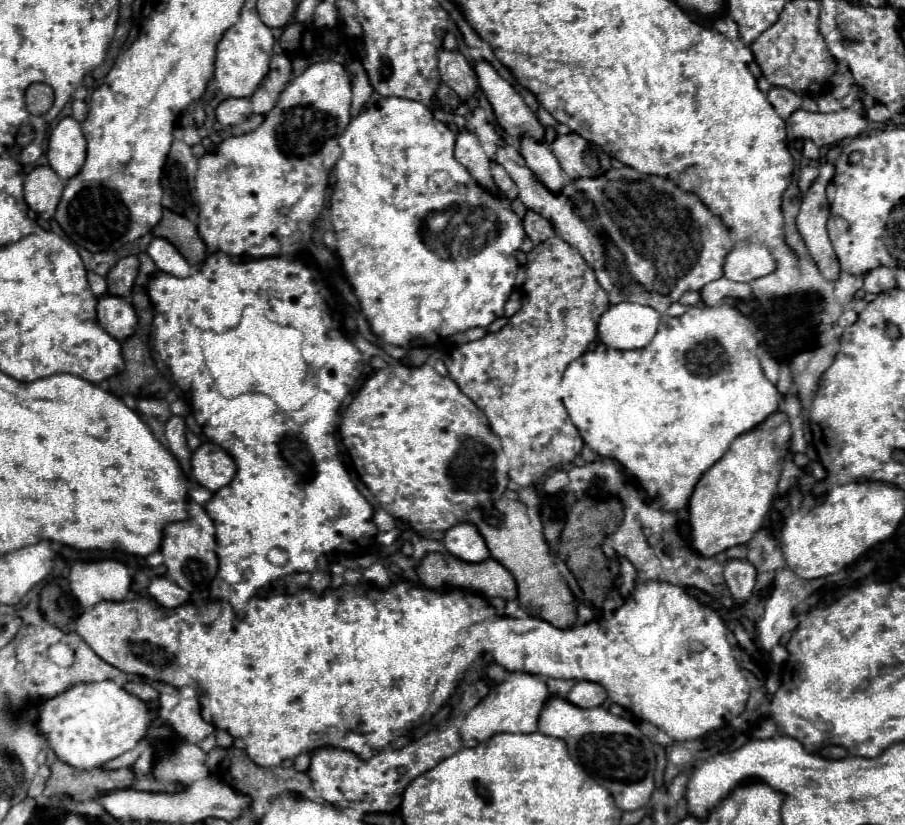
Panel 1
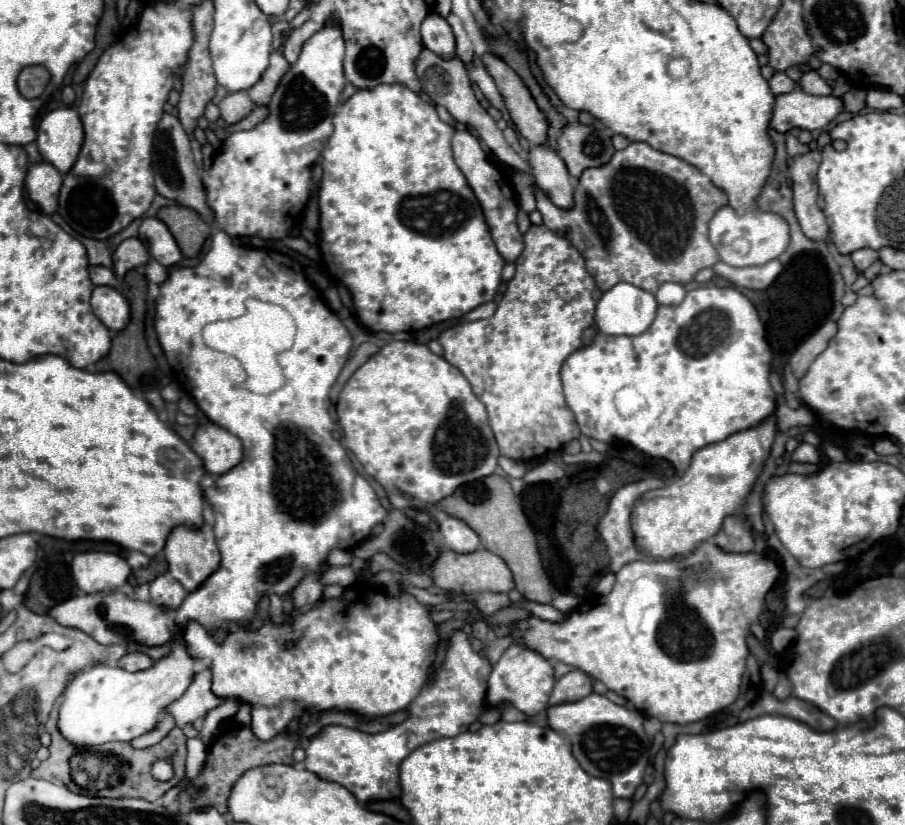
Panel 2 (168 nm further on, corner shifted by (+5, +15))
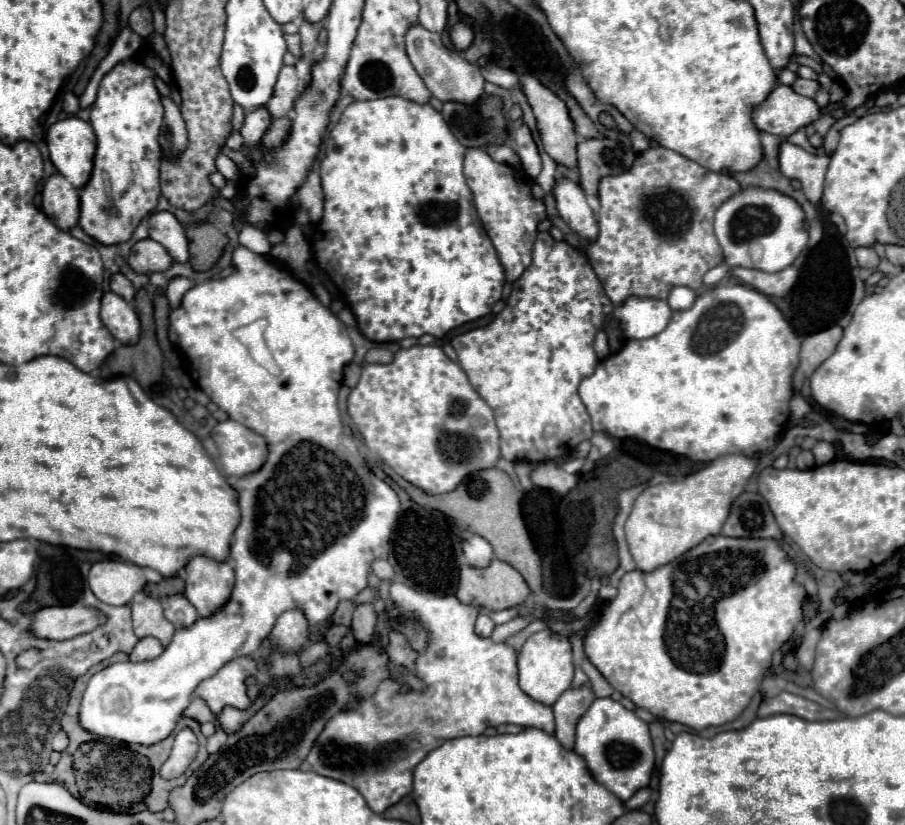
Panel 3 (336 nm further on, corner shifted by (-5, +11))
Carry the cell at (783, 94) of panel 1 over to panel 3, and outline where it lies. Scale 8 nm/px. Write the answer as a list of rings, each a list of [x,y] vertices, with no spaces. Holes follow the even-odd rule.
[[[798,77],[798,79],[794,81],[794,85],[792,85],[792,89],[794,89],[796,93],[804,95],[804,97],[814,97],[814,93],[818,91],[818,87],[820,87],[818,81],[808,81],[808,79],[802,79],[802,77]]]

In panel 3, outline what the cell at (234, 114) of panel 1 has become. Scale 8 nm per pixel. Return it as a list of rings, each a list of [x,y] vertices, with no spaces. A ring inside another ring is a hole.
[[[264,107],[248,111],[244,117],[244,123],[242,123],[242,129],[240,129],[246,145],[258,145],[260,137],[264,135],[264,131],[270,125],[270,121],[272,121],[272,117]]]

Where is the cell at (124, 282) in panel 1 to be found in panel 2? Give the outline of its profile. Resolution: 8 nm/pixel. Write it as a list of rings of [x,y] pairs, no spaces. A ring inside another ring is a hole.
[[[136,237],[126,239],[118,245],[118,249],[112,255],[114,259],[114,271],[118,277],[124,277],[130,269],[138,267],[138,265],[146,265],[150,261],[150,253],[144,247],[144,243]]]

